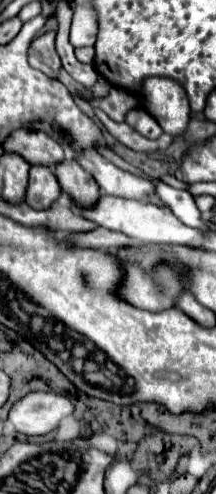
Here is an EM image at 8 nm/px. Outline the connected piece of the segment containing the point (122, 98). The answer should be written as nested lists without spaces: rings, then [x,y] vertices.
[[[113,87],[105,97],[91,97],[89,103],[105,111],[113,121],[123,121],[129,109],[141,105],[135,93],[127,93],[125,89],[119,89],[119,87]]]

